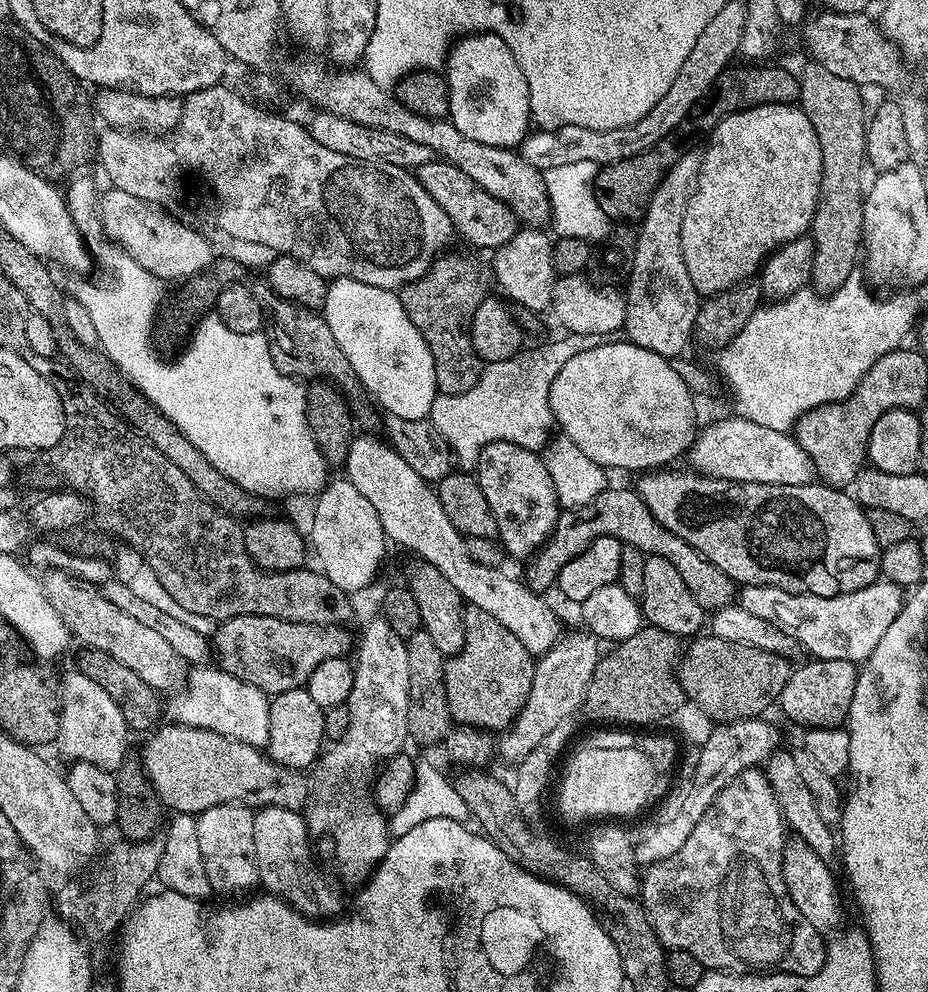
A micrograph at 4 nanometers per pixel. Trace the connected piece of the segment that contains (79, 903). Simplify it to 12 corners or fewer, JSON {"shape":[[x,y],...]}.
{"shape":[[163,839],[118,842],[87,892],[66,880],[57,915],[100,942],[159,873]]}

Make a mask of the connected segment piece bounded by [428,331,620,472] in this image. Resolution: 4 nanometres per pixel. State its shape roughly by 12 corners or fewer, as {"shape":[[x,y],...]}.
{"shape":[[571,331],[436,396],[431,427],[463,471],[490,442],[543,451],[549,392],[618,332]]}

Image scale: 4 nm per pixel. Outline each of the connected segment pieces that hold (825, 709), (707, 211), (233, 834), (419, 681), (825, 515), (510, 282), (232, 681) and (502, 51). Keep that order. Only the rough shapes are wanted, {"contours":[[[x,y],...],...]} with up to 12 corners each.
{"contours":[[[845,660],[793,667],[778,708],[801,729],[847,721],[860,673]],[[796,104],[717,122],[682,218],[704,298],[811,229]],[[218,804],[196,816],[212,892],[260,884],[254,812]],[[422,630],[406,640],[408,735],[443,745],[446,657]],[[695,470],[639,496],[737,585],[880,576],[868,512],[823,482]],[[524,226],[499,245],[496,280],[513,305],[551,309],[553,237]],[[196,666],[173,721],[263,749],[270,700],[218,666]],[[502,38],[448,49],[448,116],[513,149],[528,135],[526,74]]]}

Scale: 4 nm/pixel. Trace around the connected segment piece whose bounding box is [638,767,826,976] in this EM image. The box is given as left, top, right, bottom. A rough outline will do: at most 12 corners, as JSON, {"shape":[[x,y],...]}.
{"shape":[[767,771],[732,779],[638,893],[705,969],[812,976]]}

